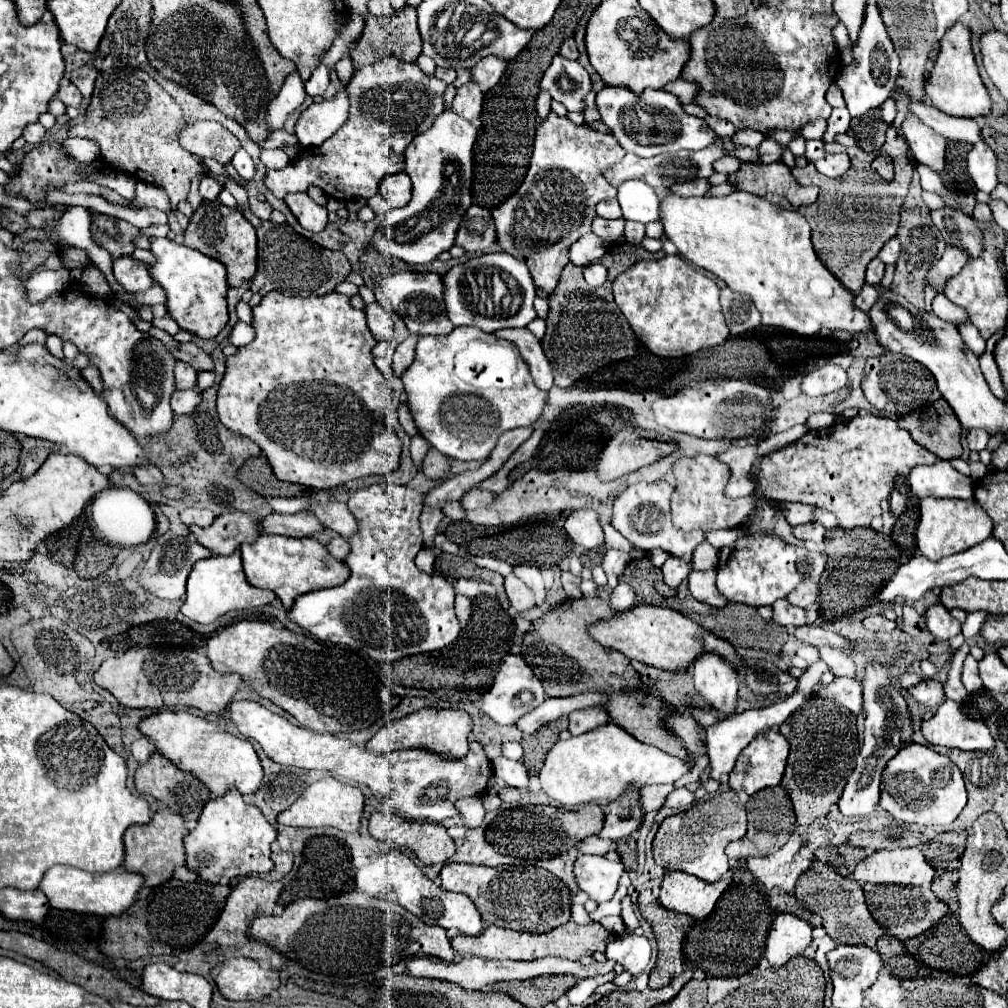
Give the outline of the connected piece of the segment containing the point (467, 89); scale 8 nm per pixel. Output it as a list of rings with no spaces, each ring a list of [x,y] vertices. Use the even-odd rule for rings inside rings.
[[[469,81],[457,89],[457,95],[451,103],[451,111],[465,117],[467,121],[477,121],[481,115],[481,105],[483,93],[475,81]]]

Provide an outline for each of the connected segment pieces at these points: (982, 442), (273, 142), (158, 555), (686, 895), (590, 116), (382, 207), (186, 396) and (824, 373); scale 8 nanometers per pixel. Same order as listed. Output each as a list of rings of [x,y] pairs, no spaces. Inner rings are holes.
[[[969,429],[967,433],[967,443],[969,443],[969,449],[971,451],[981,451],[987,447],[989,443],[989,433],[985,429]]]
[[[273,131],[263,143],[261,143],[263,149],[275,149],[275,147],[299,147],[299,139],[293,135],[293,133],[287,133],[287,131]]]
[[[175,537],[175,539],[169,539],[167,543],[163,545],[157,545],[151,553],[151,557],[147,559],[141,575],[139,575],[139,583],[155,593],[157,597],[161,599],[183,599],[185,597],[185,583],[187,583],[187,577],[193,569],[193,565],[199,561],[199,559],[207,559],[207,557],[213,557],[213,553],[203,547],[201,543],[195,541],[195,537]]]
[[[669,871],[663,879],[659,901],[671,911],[687,913],[695,919],[705,919],[729,885],[729,877],[719,879],[715,883],[707,883],[683,871]]]
[[[589,93],[585,97],[585,109],[583,109],[583,115],[585,115],[585,121],[599,121],[599,113],[597,113],[597,107],[595,107],[595,93]]]
[[[377,193],[377,195],[373,195],[373,197],[367,201],[367,205],[369,205],[377,215],[385,215],[385,213],[391,209],[391,207],[387,205],[387,201],[385,201],[379,193]]]
[[[177,389],[171,397],[171,407],[173,407],[175,415],[191,413],[199,403],[201,403],[201,391],[199,389],[185,389],[185,391]]]
[[[827,363],[815,371],[811,371],[803,383],[801,383],[801,389],[805,395],[811,395],[811,397],[817,397],[817,395],[823,395],[823,393],[833,393],[833,391],[839,391],[847,385],[847,373],[843,367],[835,365],[835,363]]]

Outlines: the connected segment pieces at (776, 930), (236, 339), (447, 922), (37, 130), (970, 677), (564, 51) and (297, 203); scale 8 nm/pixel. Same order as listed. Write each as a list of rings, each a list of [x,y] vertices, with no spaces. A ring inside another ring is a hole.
[[[791,913],[775,917],[767,935],[765,957],[771,967],[785,965],[791,957],[803,953],[811,943],[811,925]]]
[[[239,321],[239,323],[237,323],[233,329],[231,329],[229,343],[231,343],[231,345],[235,345],[235,347],[243,347],[243,345],[251,343],[251,341],[253,341],[253,337],[255,337],[255,331],[253,331],[253,327],[251,327],[249,323],[243,323],[243,321]]]
[[[399,849],[381,851],[371,857],[369,865],[361,867],[355,875],[355,885],[359,891],[371,895],[395,901],[403,905],[407,911],[417,915],[427,925],[439,925],[443,929],[457,929],[465,935],[477,935],[483,929],[483,919],[473,901],[467,895],[445,891],[443,887],[435,885],[433,879],[425,877],[423,871],[413,863],[411,857],[403,855]]]
[[[41,123],[27,125],[27,127],[25,127],[23,137],[25,137],[25,141],[27,141],[27,143],[31,143],[33,147],[37,147],[37,145],[41,145],[41,141],[45,139],[45,129],[41,127]]]
[[[967,655],[965,663],[963,663],[961,681],[963,681],[965,689],[967,689],[967,691],[971,691],[971,693],[973,693],[973,691],[979,691],[979,689],[983,687],[981,677],[979,677],[979,669],[977,669],[977,661],[975,661],[971,655]]]
[[[567,37],[567,39],[561,43],[561,47],[559,47],[559,53],[561,53],[563,57],[567,57],[567,59],[577,59],[577,57],[579,57],[579,53],[577,53],[575,39],[573,39],[573,37]]]
[[[291,193],[285,203],[305,229],[321,231],[327,225],[327,207],[317,205],[307,193]]]

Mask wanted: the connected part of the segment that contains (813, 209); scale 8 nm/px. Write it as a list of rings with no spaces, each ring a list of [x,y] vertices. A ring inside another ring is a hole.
[[[887,129],[887,139],[881,151],[867,153],[861,147],[843,147],[843,145],[825,145],[827,153],[845,151],[851,157],[851,167],[843,177],[831,179],[821,175],[813,163],[807,167],[793,169],[795,179],[807,181],[807,185],[815,183],[821,187],[819,199],[813,205],[801,207],[801,213],[807,217],[811,231],[813,231],[813,247],[821,263],[841,281],[841,285],[857,293],[865,283],[865,269],[871,259],[877,257],[879,249],[897,235],[899,227],[899,209],[907,197],[909,183],[913,177],[913,161],[909,157],[909,145],[905,137],[895,129]],[[877,155],[889,155],[895,163],[895,177],[893,181],[885,181],[877,171],[871,169],[871,161]]]

